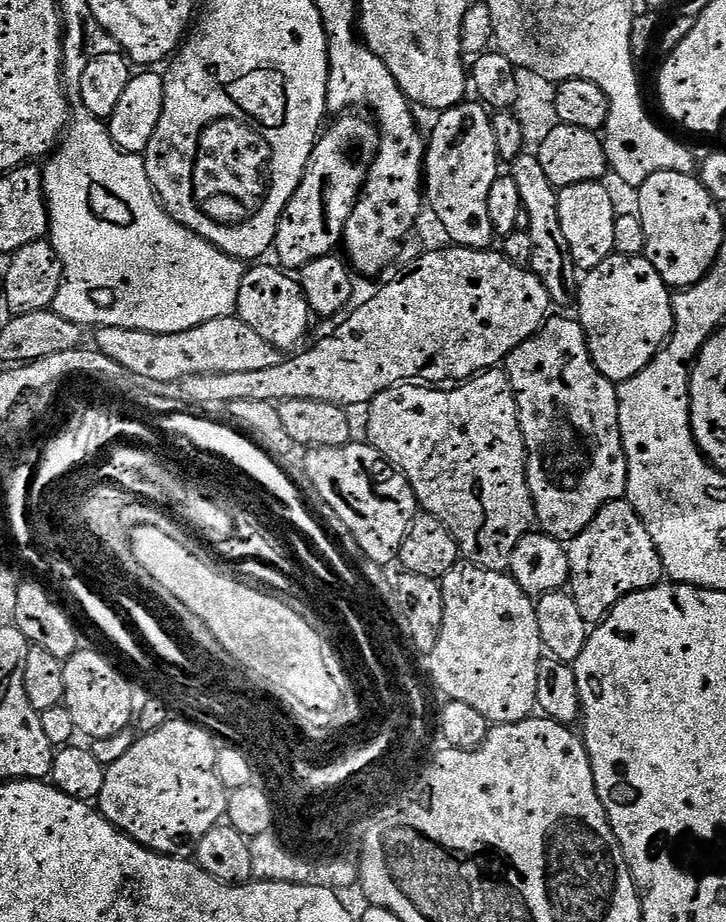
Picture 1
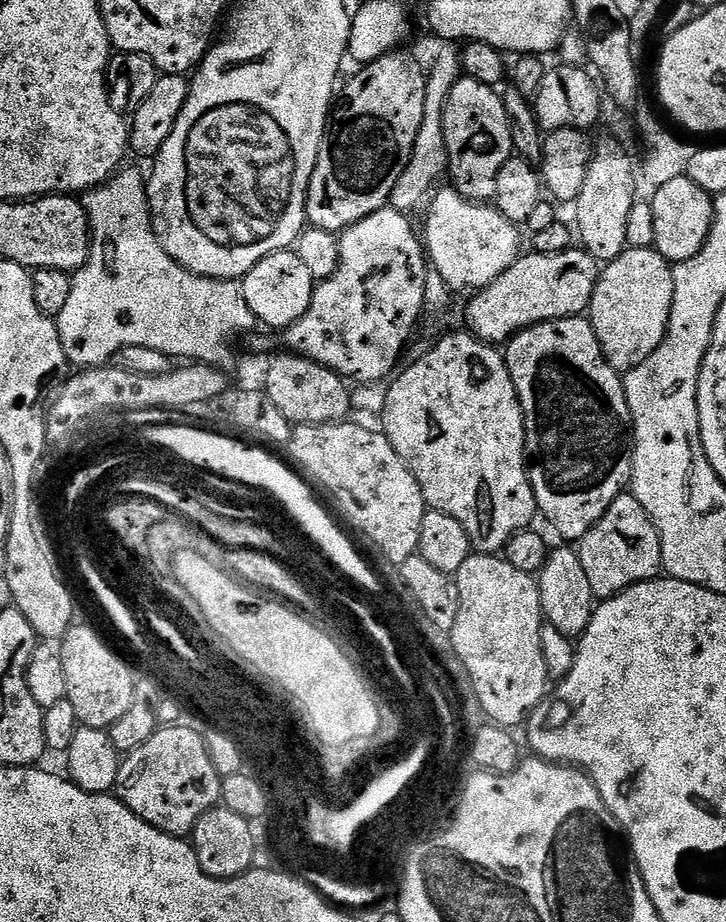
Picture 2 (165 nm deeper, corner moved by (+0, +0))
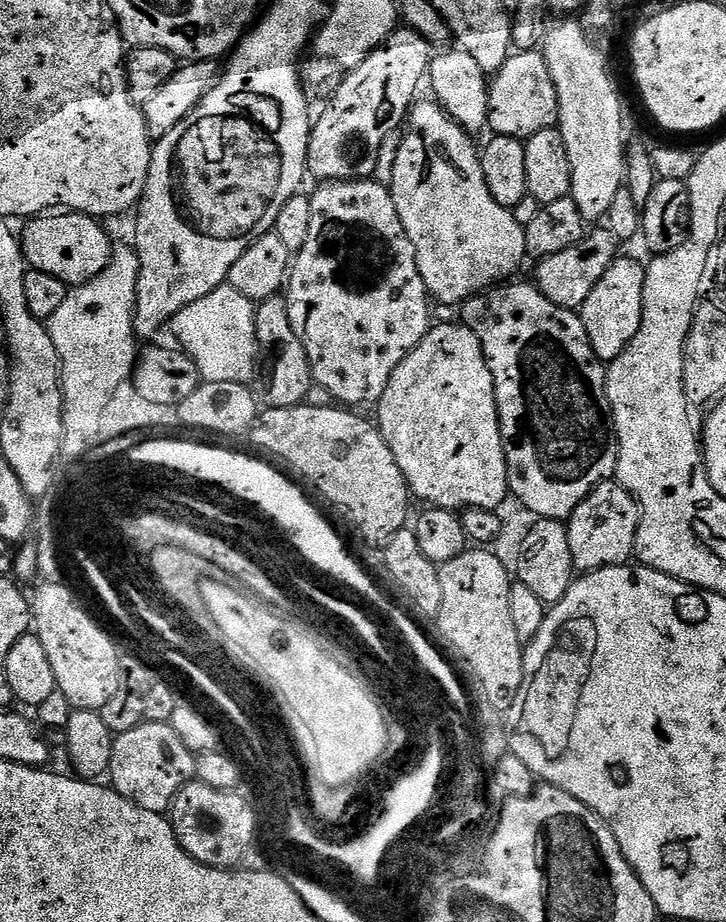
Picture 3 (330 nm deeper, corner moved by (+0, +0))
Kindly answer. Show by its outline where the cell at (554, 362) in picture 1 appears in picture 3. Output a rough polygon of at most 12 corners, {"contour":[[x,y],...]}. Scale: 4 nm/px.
{"contour":[[535,283],[465,300],[508,491],[567,521],[616,475],[608,373]]}

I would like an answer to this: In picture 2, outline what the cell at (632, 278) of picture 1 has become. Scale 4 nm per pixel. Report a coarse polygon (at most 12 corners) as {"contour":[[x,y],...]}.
{"contour":[[625,247],[599,269],[586,319],[609,364],[664,335],[672,268]]}

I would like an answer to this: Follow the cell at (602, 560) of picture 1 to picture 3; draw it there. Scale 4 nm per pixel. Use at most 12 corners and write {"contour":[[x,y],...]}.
{"contour":[[605,482],[566,523],[573,569],[627,564],[640,505]]}

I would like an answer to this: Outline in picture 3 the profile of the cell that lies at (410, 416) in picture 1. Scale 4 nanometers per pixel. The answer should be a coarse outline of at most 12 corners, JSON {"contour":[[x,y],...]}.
{"contour":[[429,327],[375,419],[408,491],[495,510],[510,493],[478,334]]}

